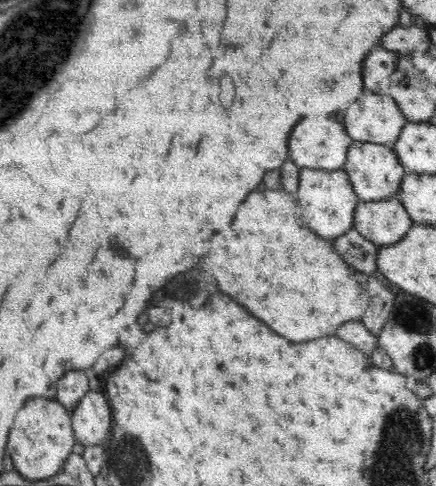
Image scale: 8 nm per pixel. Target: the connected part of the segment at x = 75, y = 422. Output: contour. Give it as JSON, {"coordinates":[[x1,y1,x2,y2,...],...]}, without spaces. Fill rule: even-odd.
{"coordinates":[[101,390,88,391,71,412,71,426,77,442,101,445,112,426,112,412]]}

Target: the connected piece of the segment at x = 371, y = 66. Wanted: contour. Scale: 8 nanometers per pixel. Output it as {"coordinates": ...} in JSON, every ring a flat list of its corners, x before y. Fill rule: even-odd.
{"coordinates":[[385,48,372,50,364,60,364,88,372,93,382,92,388,84,386,78,397,67,398,52,388,52]]}

